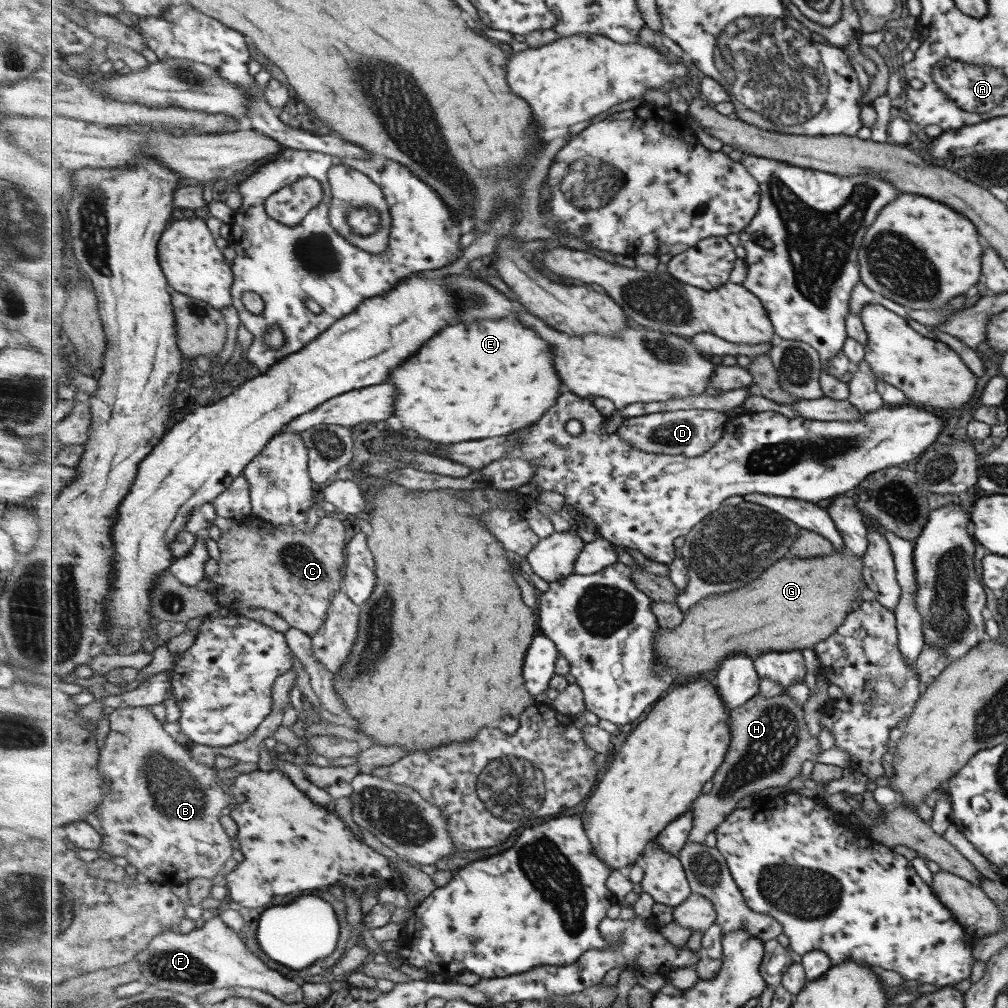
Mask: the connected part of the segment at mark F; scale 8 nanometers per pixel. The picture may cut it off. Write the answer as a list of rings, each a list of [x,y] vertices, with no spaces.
[[[218,915],[206,921],[203,927],[187,934],[179,930],[162,932],[144,952],[138,954],[136,960],[142,965],[143,980],[150,981],[152,986],[196,998],[214,988],[248,986],[263,990],[289,1005],[306,1000],[302,984],[286,978],[278,970],[272,970],[244,944],[240,934]]]

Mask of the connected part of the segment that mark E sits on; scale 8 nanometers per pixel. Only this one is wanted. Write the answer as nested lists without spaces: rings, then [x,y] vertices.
[[[478,320],[474,324],[458,324],[458,326],[448,326],[448,330],[442,330],[442,334],[438,334],[438,338],[434,338],[434,342],[428,342],[426,346],[422,346],[422,354],[416,354],[414,358],[410,358],[410,362],[406,362],[406,366],[402,366],[402,370],[394,370],[394,378],[392,384],[398,386],[398,418],[402,418],[404,428],[418,432],[422,438],[428,440],[436,440],[436,442],[466,442],[466,440],[484,440],[484,438],[494,438],[494,436],[506,436],[512,434],[514,430],[520,428],[529,428],[542,420],[554,405],[558,404],[562,398],[562,380],[556,374],[556,368],[552,364],[552,352],[550,352],[550,344],[538,336],[536,330],[526,328],[524,324],[520,324],[518,320]]]

